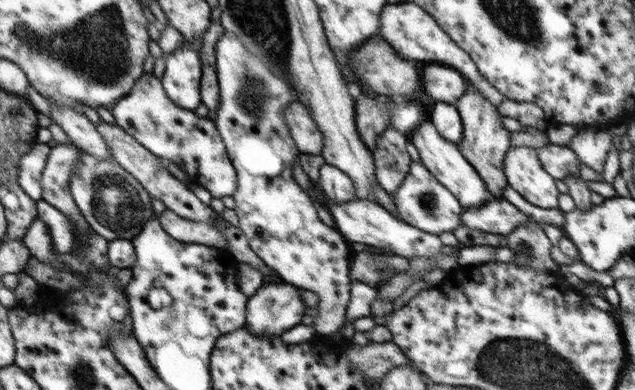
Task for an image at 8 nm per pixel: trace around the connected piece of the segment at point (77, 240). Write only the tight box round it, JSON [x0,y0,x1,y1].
[41,144,92,258]

